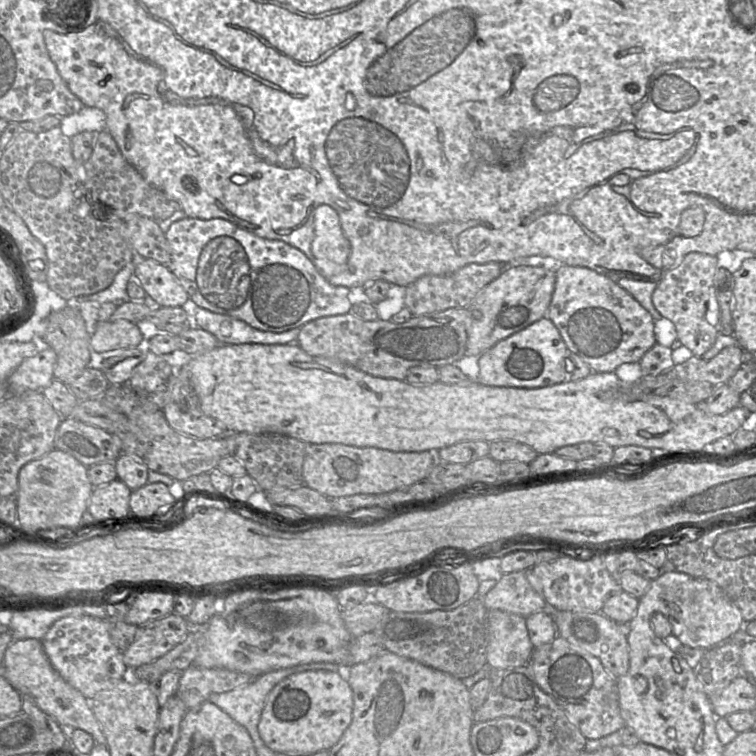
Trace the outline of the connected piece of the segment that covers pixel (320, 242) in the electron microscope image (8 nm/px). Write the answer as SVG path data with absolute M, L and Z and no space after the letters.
M329 205L318 206L313 213L314 236L312 254L319 260L344 265L351 253L337 213Z

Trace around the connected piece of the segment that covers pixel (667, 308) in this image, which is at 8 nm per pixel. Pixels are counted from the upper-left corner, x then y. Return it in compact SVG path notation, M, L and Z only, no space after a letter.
M689 253L677 267L664 274L652 294L656 310L674 323L677 339L697 357L713 346L720 333L720 310L714 289L717 269L716 256Z

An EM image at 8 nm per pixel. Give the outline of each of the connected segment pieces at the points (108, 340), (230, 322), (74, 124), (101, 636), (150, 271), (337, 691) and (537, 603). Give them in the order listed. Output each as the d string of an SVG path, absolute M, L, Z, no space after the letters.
M120 319L116 321L100 321L97 323L93 334L90 336L91 350L98 353L116 351L118 349L133 348L143 346L148 335L144 335L138 326L128 320Z
M190 307L190 310L192 323L210 332L222 345L290 344L297 341L300 332L300 327L284 332L263 331L231 316L217 314L199 307Z
M84 106L74 114L59 118L61 118L59 128L69 138L82 131L99 133L106 130L105 113L96 107Z
M92 616L64 617L57 620L41 640L53 668L90 701L99 692L113 688L130 675L123 651L111 640L111 621Z
M138 258L134 277L146 292L147 300L159 307L189 307L188 293L168 266L152 259Z
M343 669L342 674L331 671L307 671L299 674L294 674L288 678L280 681L269 693L266 703L261 715L260 722L258 724L258 731L262 741L265 745L271 749L275 754L299 754L299 755L312 755L320 751L329 751L334 745L338 743L346 729L352 722L354 701L353 691L349 683L345 680L345 670Z
M525 571L503 574L483 598L485 608L502 610L524 618L547 608L544 598L532 587Z

